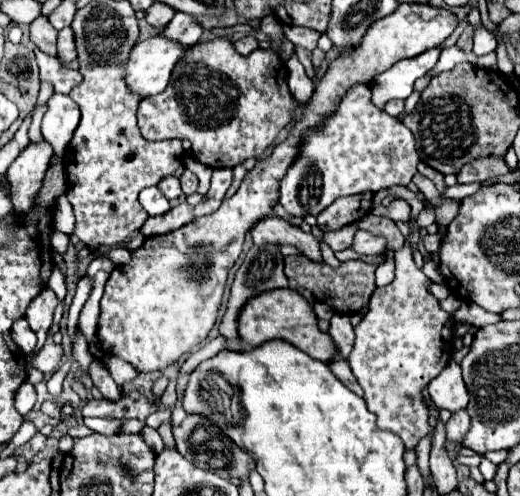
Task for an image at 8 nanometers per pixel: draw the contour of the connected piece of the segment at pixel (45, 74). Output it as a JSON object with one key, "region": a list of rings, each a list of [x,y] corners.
{"region":[[[38,48],[34,50],[34,54],[36,54],[38,68],[40,68],[40,80],[50,82],[56,92],[70,94],[70,90],[82,82],[82,74],[78,70],[64,66],[58,58],[50,58],[48,54],[40,52]]]}

